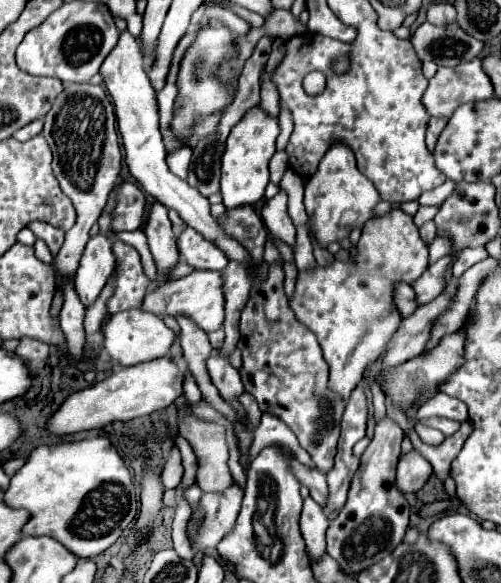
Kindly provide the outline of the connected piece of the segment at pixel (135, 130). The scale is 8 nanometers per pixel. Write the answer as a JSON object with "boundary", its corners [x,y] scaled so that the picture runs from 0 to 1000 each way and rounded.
{"boundary":[[[242,53],[238,74],[230,84],[210,98],[202,111],[202,129],[214,146],[214,156],[234,184],[234,211],[238,211],[238,228],[246,235],[246,252],[250,252],[250,280],[261,293],[261,300],[281,314],[281,321],[317,348],[325,348],[333,358],[349,358],[361,376],[393,393],[405,407],[421,410],[449,431],[457,444],[469,448],[493,448],[493,431],[469,413],[457,410],[445,393],[433,386],[433,376],[417,362],[417,345],[405,338],[389,321],[377,321],[369,307],[357,307],[345,300],[329,280],[329,252],[317,225],[317,194],[313,194],[313,170],[309,170],[309,153],[301,149],[301,139],[289,125],[285,115],[285,94],[281,94],[281,77],[257,53]]]}

